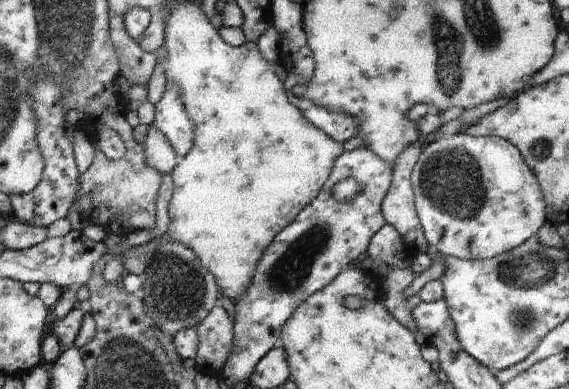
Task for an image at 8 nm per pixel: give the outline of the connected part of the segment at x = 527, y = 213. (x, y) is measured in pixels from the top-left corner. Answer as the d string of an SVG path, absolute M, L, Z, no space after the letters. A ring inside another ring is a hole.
M462 131L431 142L419 154L410 182L416 212L431 253L439 252L462 260L488 260L525 243L546 221L546 203L534 171L525 163L519 148L502 137L475 138ZM481 177L499 189L485 189Z

